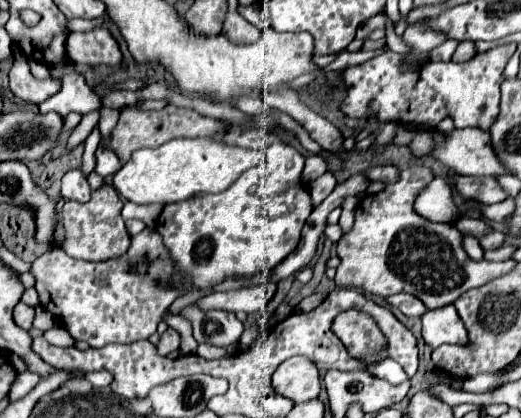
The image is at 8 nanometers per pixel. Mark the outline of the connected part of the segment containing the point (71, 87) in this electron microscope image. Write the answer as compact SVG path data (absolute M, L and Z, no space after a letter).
M68 74L62 78L62 90L52 96L50 100L40 104L40 112L48 114L48 112L56 112L60 118L64 118L70 112L78 112L81 115L97 110L101 107L101 103L97 103L97 99L81 99L81 96L89 96L91 91L82 74Z

